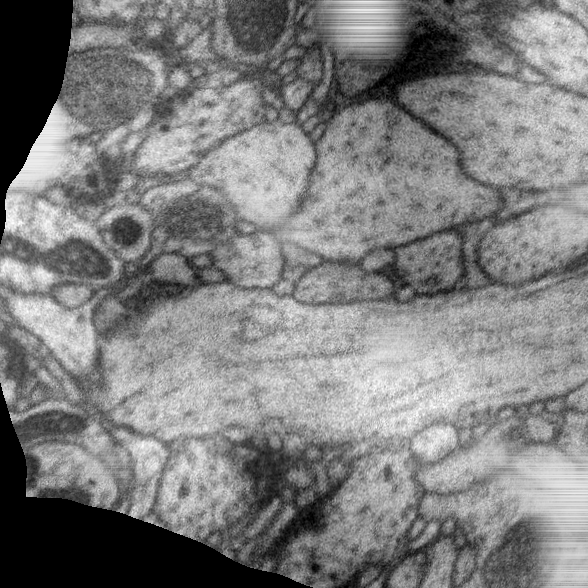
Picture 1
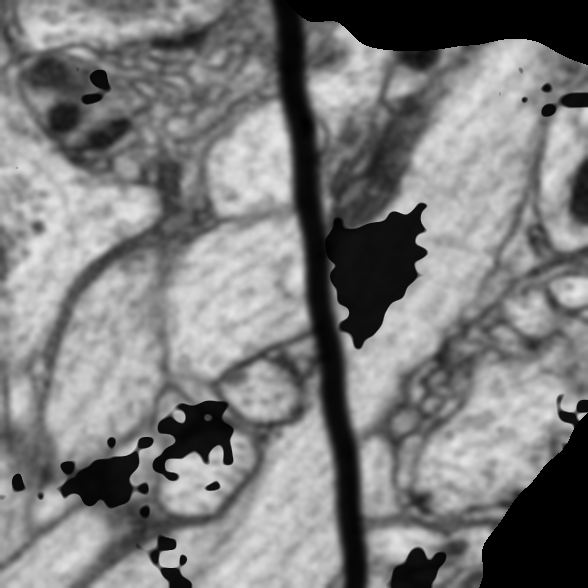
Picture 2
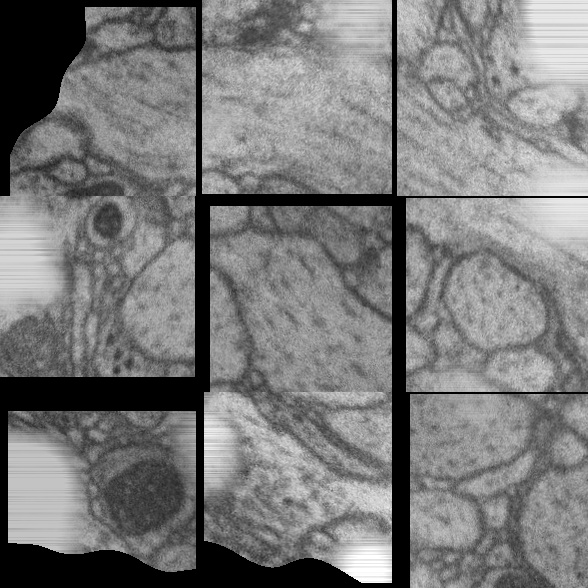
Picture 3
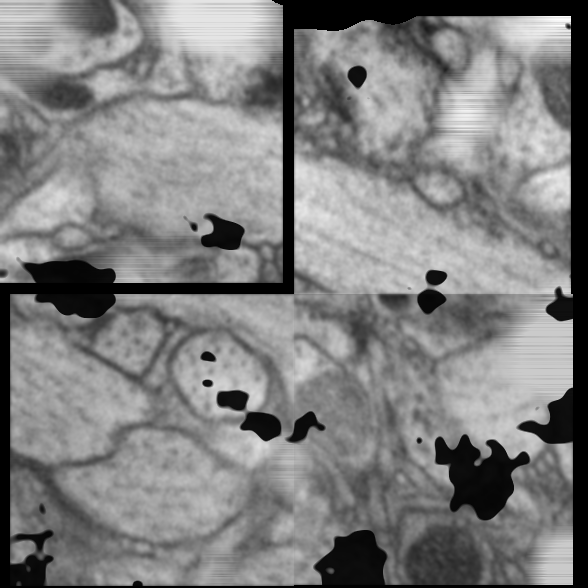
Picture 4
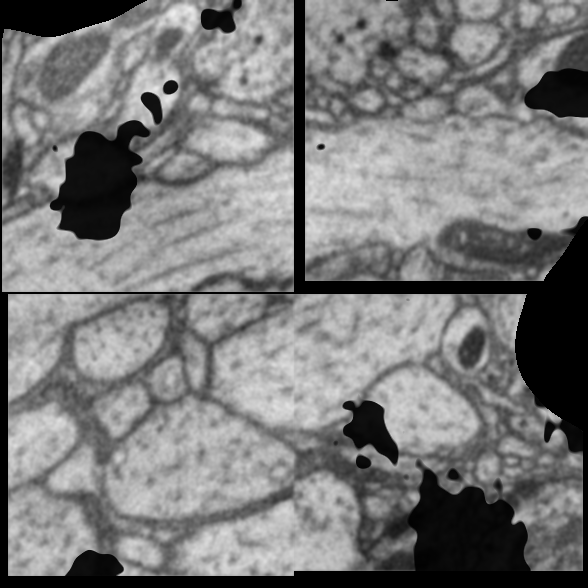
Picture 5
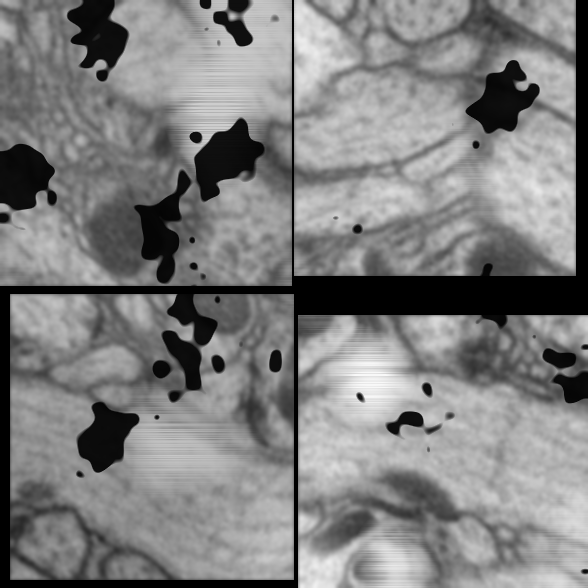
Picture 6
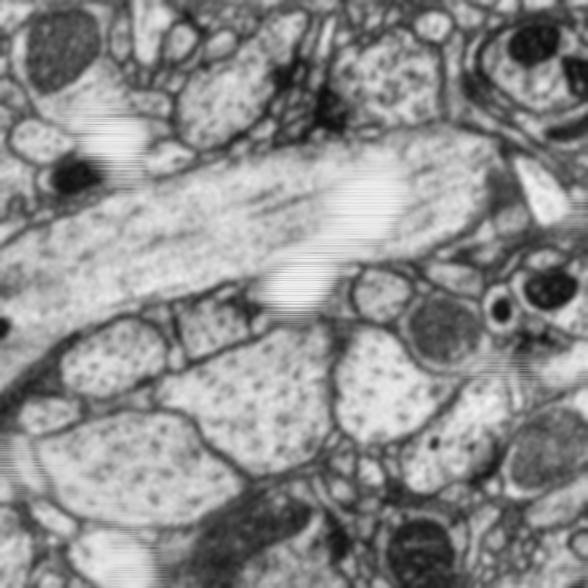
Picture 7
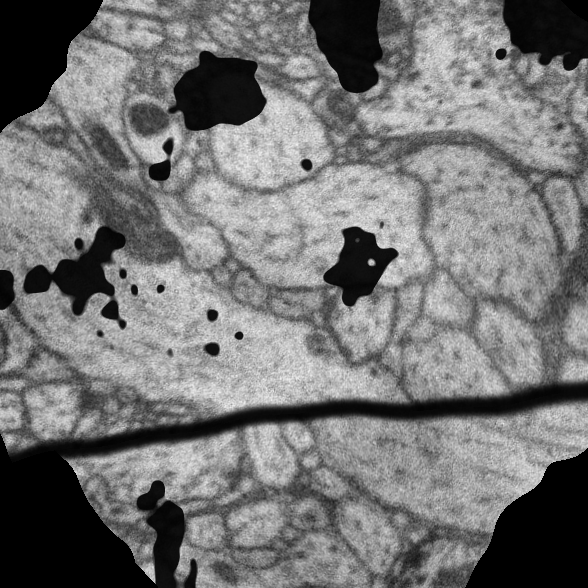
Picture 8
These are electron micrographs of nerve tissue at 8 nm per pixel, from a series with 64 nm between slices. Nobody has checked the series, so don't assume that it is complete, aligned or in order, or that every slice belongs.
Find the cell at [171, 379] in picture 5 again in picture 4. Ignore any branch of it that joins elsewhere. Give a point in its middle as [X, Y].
[173, 415]

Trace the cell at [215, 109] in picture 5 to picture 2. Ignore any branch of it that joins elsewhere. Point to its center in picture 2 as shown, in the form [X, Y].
[410, 443]

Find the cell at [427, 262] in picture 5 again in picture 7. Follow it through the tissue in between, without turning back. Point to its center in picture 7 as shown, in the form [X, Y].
[381, 295]

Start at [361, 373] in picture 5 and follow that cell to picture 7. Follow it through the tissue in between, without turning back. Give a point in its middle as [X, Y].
[267, 406]

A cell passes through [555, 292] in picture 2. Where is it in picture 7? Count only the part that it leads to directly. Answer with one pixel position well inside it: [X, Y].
[435, 26]

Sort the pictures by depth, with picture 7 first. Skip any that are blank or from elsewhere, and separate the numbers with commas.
7, 1, 4, 3, 6, 8, 2, 5

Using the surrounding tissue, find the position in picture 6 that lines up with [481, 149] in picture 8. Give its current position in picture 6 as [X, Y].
[315, 171]

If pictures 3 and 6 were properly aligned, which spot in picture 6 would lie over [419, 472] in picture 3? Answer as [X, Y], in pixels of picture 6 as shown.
[358, 165]

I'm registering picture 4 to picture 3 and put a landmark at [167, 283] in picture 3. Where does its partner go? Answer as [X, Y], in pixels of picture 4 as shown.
[476, 380]

